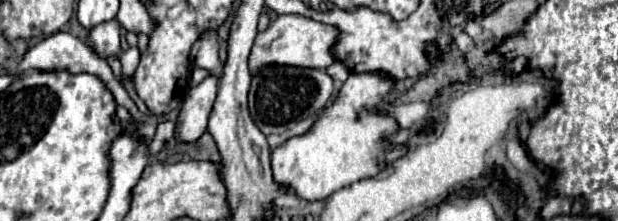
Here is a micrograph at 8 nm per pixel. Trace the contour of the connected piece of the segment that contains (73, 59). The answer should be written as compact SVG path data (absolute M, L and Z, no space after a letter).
M59 31L59 33L55 33L55 35L49 35L47 39L43 39L41 43L37 43L33 49L29 49L27 53L25 53L25 57L23 57L23 61L17 65L17 73L23 73L23 71L31 71L31 69L43 69L43 71L57 71L57 69L67 69L67 71L71 71L71 73L79 73L79 71L85 71L85 73L95 73L99 79L103 79L103 83L109 87L109 91L115 95L115 99L117 99L117 103L119 105L123 105L123 107L127 107L129 111L131 111L131 115L137 119L137 121L145 121L145 117L139 113L139 109L137 109L137 105L131 101L131 97L127 95L127 91L125 91L125 87L113 77L113 71L111 71L111 67L109 67L109 63L107 61L103 61L103 59L99 59L93 51L89 51L77 37L73 37L71 33L67 33L67 31Z

